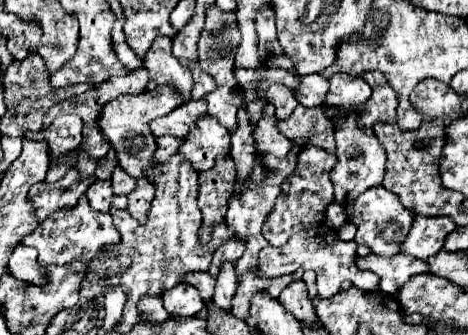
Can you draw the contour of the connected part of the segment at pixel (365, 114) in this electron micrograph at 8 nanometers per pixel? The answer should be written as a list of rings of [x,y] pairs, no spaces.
[[[378,71],[364,73],[362,79],[372,87],[372,99],[364,105],[358,115],[358,123],[362,129],[372,129],[374,123],[396,123],[396,107],[398,107],[398,93],[388,85],[386,77]]]

